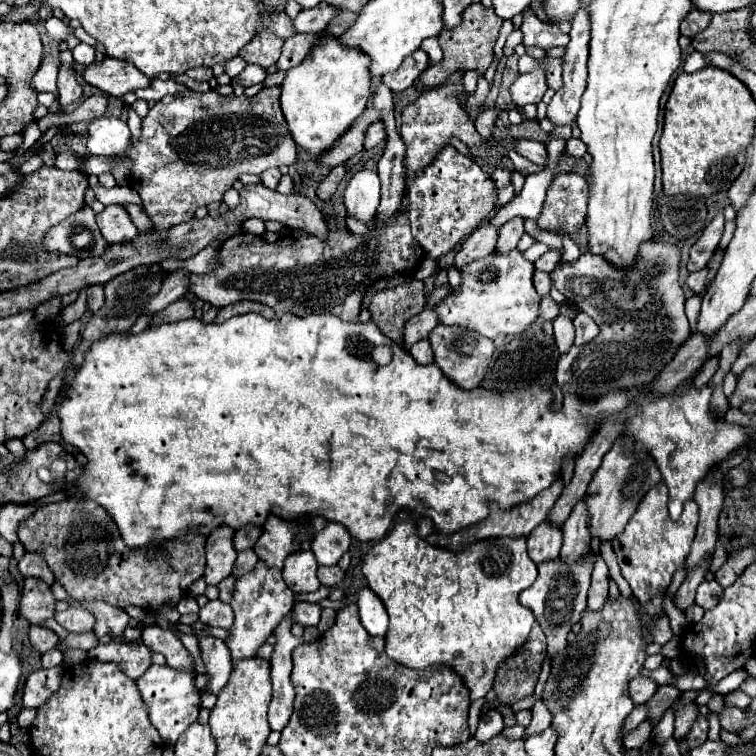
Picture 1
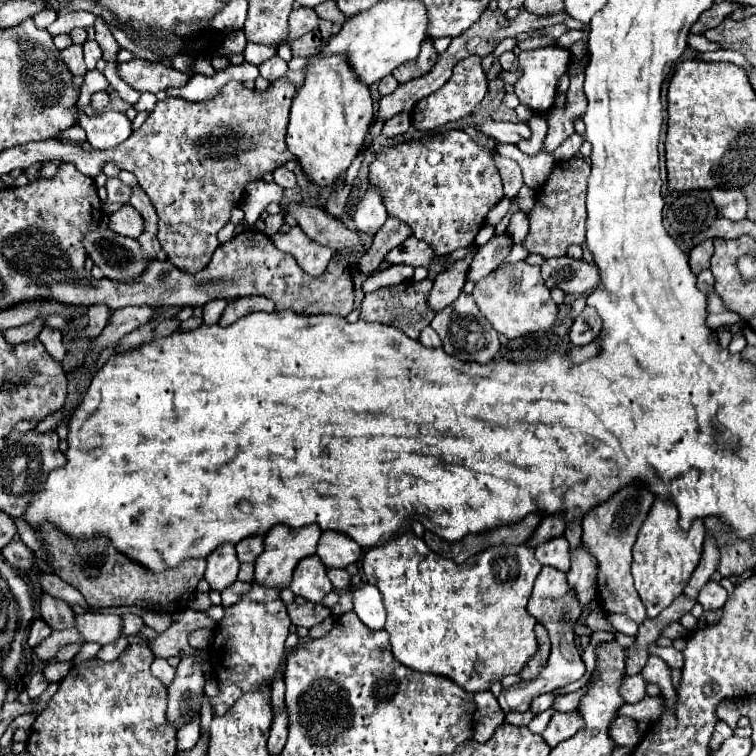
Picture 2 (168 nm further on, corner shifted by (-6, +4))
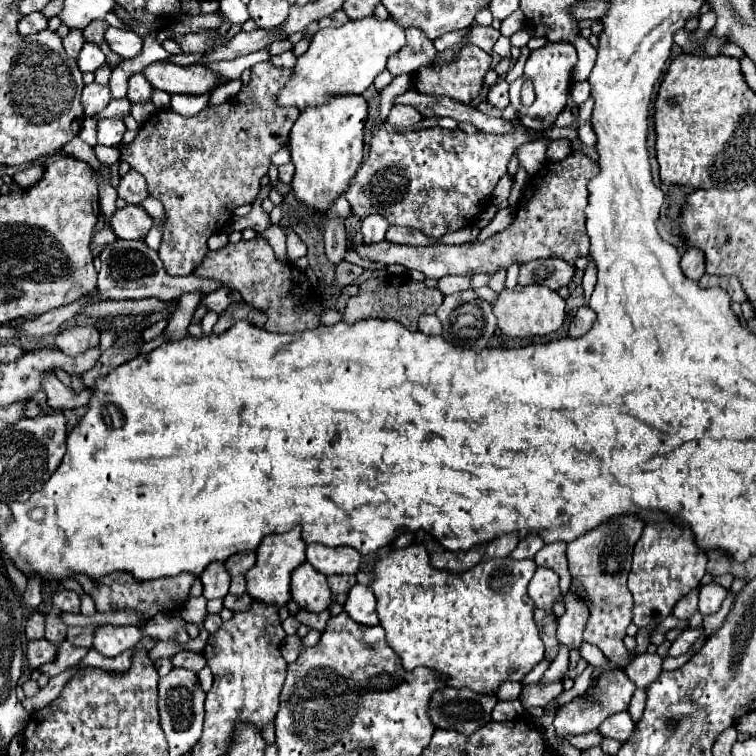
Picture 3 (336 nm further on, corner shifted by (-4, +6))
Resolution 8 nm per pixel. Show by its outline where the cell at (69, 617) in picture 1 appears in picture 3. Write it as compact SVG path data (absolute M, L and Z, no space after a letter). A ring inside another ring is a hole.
M103 625L95 631L93 647L105 657L117 657L127 649L133 649L141 641L143 633L137 625Z

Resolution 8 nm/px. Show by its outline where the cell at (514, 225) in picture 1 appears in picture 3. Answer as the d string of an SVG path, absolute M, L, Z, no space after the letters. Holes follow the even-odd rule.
M449 275L449 277L443 277L437 281L437 287L443 295L451 295L455 291L465 291L469 289L469 283L471 283L471 277L457 277L457 275Z

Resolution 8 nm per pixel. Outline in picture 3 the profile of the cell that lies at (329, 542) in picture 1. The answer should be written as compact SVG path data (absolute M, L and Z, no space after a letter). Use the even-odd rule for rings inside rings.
M311 543L305 549L307 561L323 575L355 575L359 571L361 555L351 547L323 547Z

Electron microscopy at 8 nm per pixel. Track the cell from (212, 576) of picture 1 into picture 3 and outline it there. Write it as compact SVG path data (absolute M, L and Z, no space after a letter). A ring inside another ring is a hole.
M211 563L203 575L201 575L201 581L203 581L203 597L205 599L223 599L229 591L229 573L225 571L225 565L223 563Z

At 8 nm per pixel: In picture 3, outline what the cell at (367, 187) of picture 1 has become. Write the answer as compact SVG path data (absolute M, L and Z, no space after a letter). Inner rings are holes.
M369 215L361 221L361 233L363 233L363 243L365 245L373 245L373 243L381 243L385 239L389 223L379 217L379 215Z

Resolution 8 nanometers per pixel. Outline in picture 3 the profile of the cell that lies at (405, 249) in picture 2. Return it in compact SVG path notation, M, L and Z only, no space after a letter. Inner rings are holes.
M575 151L563 161L547 161L541 169L541 177L533 179L527 193L519 201L515 221L483 243L463 243L463 245L429 245L429 247L409 247L395 245L389 241L377 245L361 245L355 251L371 261L381 261L385 265L401 263L407 269L417 269L425 277L441 279L445 275L477 275L495 273L497 269L507 269L513 263L527 263L533 259L563 259L569 265L577 257L589 255L589 237L585 231L585 207L587 207L587 183L599 173L599 165L587 155Z

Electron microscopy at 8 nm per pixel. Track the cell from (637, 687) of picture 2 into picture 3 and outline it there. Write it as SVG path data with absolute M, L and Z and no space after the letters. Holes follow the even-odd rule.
M611 669L611 671L601 671L597 677L597 685L595 685L595 693L591 693L589 697L577 697L565 705L561 705L557 709L555 715L555 731L557 735L577 735L577 733L589 733L595 731L607 717L621 713L629 707L631 695L635 691L635 685L629 681L629 677L621 671L621 669Z

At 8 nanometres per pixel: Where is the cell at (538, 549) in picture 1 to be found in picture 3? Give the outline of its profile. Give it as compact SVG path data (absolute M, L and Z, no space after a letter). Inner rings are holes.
M557 541L551 545L543 545L541 551L535 555L535 563L547 569L553 569L559 575L559 587L563 591L563 595L569 591L571 585L571 577L569 577L569 569L567 569L567 557L565 557L565 543Z

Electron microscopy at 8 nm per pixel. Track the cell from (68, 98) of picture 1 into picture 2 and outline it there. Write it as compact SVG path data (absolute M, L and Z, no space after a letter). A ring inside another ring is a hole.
M71 45L71 47L63 49L61 57L63 57L65 65L69 67L69 71L73 75L85 75L87 67L85 67L85 61L83 61L83 49L81 49L81 45Z

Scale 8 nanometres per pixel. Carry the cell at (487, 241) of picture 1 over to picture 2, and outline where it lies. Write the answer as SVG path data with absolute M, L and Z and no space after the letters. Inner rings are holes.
M471 245L471 253L465 255L463 259L459 259L457 263L453 263L453 267L449 267L447 271L439 273L435 277L435 285L429 293L429 309L435 313L435 311L443 311L445 307L453 305L457 301L457 297L461 295L463 291L463 285L467 281L467 271L469 271L469 263L473 263L473 255L477 253L479 245Z

